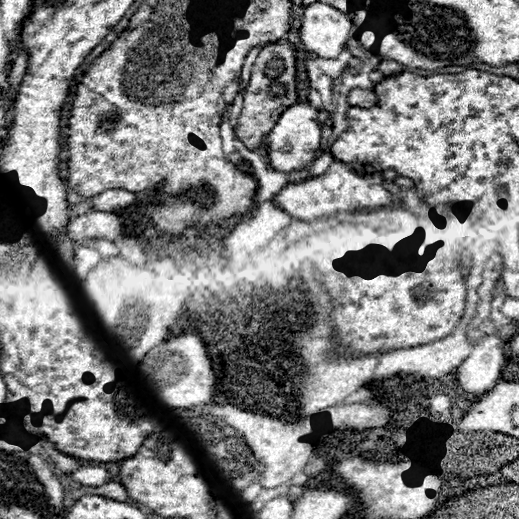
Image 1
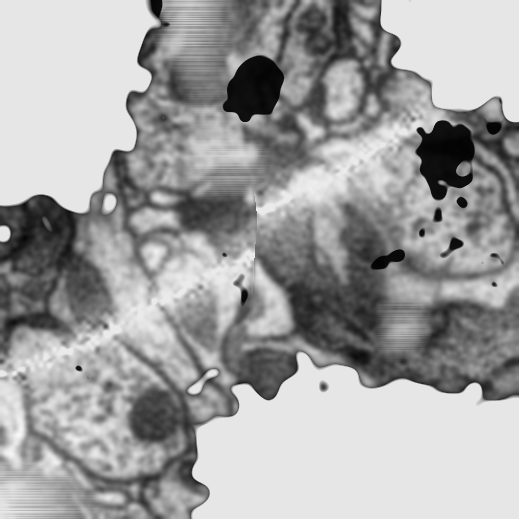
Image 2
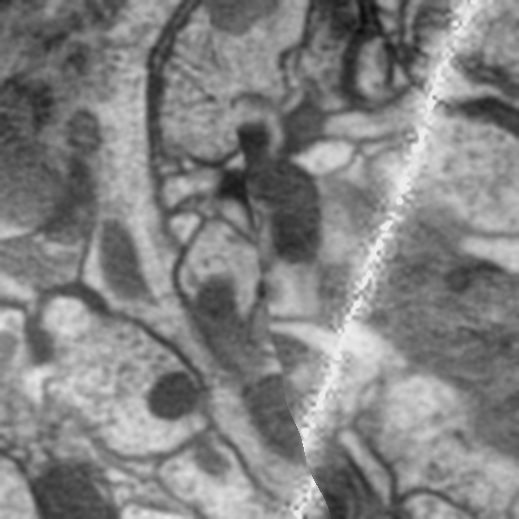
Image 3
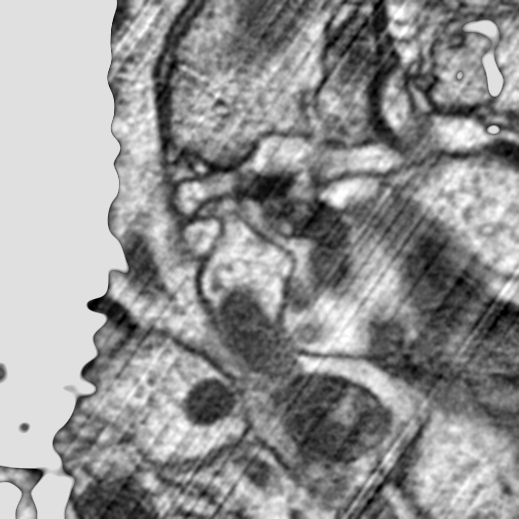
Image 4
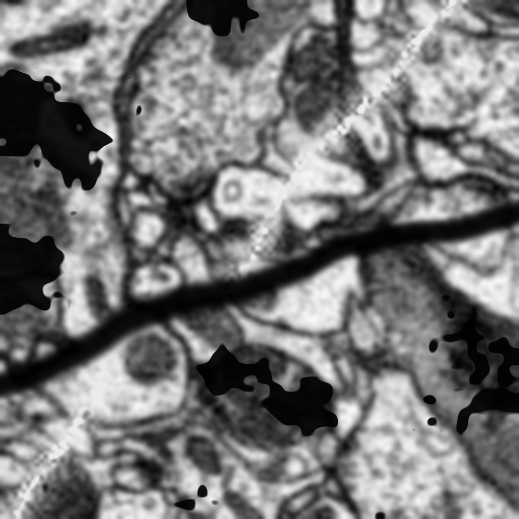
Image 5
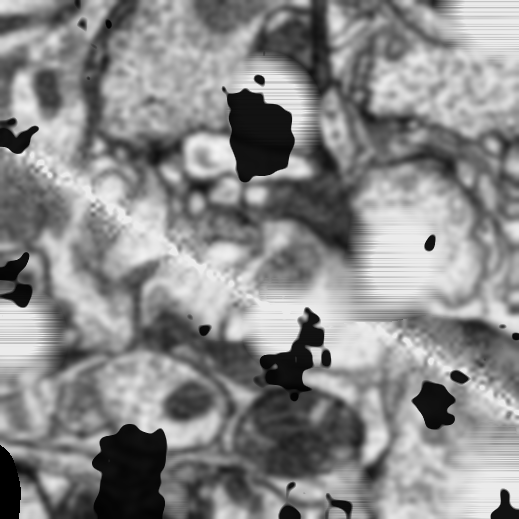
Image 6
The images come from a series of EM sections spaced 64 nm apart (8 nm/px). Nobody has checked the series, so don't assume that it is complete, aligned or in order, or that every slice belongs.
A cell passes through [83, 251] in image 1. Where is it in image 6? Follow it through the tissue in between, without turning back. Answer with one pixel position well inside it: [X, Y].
[134, 248]

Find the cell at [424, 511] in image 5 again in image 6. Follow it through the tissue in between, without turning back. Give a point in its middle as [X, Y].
[445, 495]

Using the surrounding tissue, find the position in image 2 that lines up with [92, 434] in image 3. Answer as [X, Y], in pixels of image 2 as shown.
[75, 456]

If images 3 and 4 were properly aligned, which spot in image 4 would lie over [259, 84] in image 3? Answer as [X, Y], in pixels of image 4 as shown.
[282, 123]

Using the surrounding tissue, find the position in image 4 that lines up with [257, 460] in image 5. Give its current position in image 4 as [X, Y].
[319, 479]

